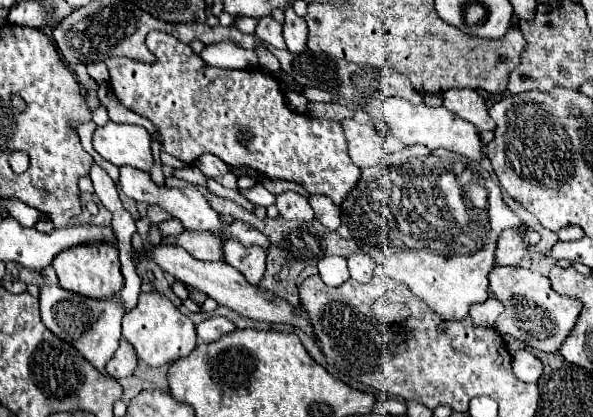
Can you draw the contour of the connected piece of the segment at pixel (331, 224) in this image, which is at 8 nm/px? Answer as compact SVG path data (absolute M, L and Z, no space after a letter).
M310 195L310 207L314 209L314 215L320 223L324 223L330 231L338 229L338 223L340 223L340 211L338 207L334 205L334 201L326 195Z

